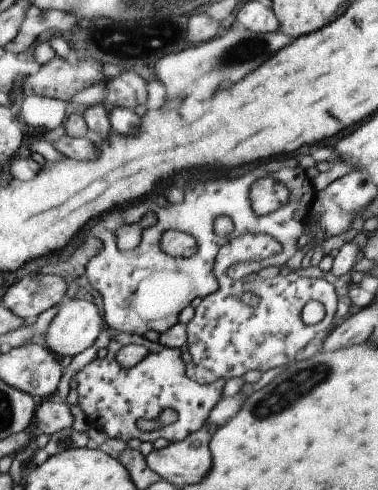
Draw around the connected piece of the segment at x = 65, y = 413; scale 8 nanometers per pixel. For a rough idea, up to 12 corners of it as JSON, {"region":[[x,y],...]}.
{"region":[[58,398],[42,399],[35,427],[54,433],[72,427],[70,405]]}

